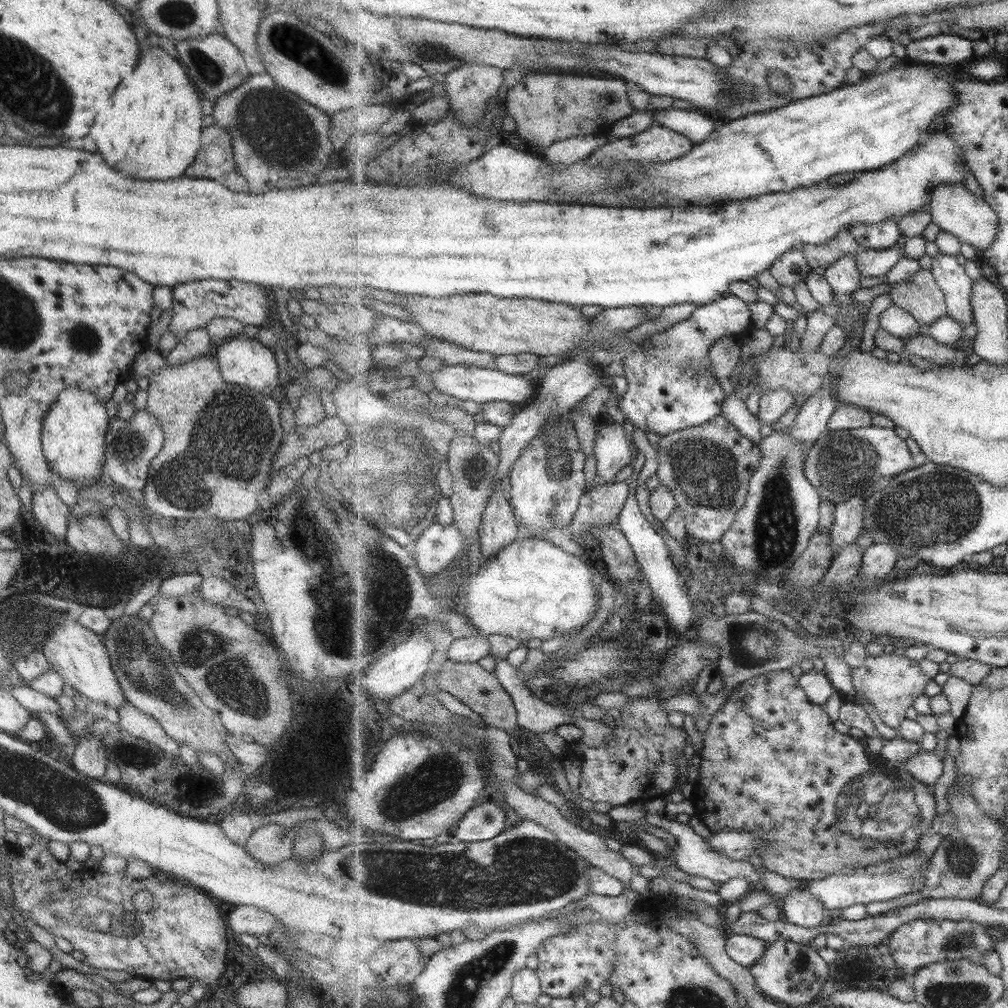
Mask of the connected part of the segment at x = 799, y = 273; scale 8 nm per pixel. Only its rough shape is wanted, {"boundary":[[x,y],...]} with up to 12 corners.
{"boundary":[[792,249],[771,266],[780,285],[794,289],[812,269],[805,252]]}

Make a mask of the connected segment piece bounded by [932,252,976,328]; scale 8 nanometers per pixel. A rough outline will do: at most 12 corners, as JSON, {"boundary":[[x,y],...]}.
{"boundary":[[940,254],[932,271],[964,328],[976,324],[974,280],[959,255]]}

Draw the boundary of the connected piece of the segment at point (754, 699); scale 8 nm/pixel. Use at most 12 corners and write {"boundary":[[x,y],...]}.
{"boundary":[[788,670],[704,734],[715,833],[820,880],[914,854],[933,786],[838,732]]}

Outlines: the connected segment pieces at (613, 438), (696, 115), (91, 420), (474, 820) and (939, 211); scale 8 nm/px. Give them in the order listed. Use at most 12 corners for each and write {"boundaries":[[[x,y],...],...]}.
{"boundaries":[[[604,418],[595,446],[603,484],[638,453],[626,428]],[[651,112],[658,124],[702,144],[719,126],[707,112]],[[70,385],[42,419],[50,468],[81,486],[103,472],[110,420]],[[492,800],[474,807],[454,840],[490,840],[507,831],[506,810]],[[940,184],[932,221],[984,256],[1000,215],[962,184]]]}

